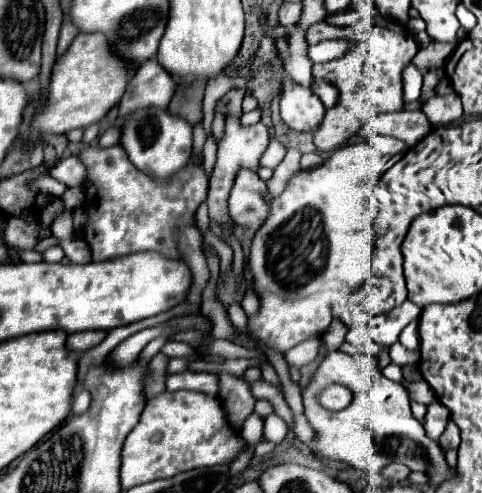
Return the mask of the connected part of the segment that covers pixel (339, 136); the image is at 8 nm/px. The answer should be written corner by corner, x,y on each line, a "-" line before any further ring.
380,18
380,24
362,20
362,22
358,22
354,26
346,26
346,28
338,28
338,26
326,24
326,22
316,22
308,28
306,42
318,44
322,40
352,42
352,48
344,56
312,66
312,76
316,80
334,84
340,92
338,104
334,108
326,110
326,116
314,134
314,144
318,146
318,150
336,150
340,144
344,144
348,138
352,138
368,122
368,116
402,110
402,106
404,106
402,70
416,56
419,45
414,40
414,34
408,32
404,24
390,20
390,18

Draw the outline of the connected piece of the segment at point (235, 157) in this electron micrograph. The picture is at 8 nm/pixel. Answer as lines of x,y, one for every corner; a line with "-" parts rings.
226,118
226,132
218,144
218,158
216,158
214,174
210,180
210,192
208,192
208,210
210,210
210,218
216,224
226,222
228,226
232,226
232,220
226,210
228,208
228,194
232,188
232,178
236,176
236,170
240,166
252,166
252,170
258,170
258,160
260,160
260,154
268,146
268,138
270,138
268,130
260,122
254,126
242,126
238,118

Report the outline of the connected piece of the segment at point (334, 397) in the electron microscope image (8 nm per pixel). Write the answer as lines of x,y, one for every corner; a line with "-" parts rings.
332,384
320,392
318,402
326,410
342,410
352,402
352,392
340,384

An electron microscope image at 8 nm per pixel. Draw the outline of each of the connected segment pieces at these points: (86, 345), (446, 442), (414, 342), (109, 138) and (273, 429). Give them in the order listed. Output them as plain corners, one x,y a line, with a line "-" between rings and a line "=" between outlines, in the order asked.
84,330
84,332
74,332
74,334
68,334
68,350
74,350
74,352
86,352
94,346
98,346
102,340
106,338
106,332
104,330
=
448,422
448,428
446,428
444,434
440,436
438,444
440,444
440,448
442,448
444,452
450,450
450,448
458,448
458,444
460,444
460,430
456,430
456,426
452,426
452,424
=
416,320
406,330
402,330
400,344
408,350
418,350
418,324
416,324
=
108,128
108,130
98,138
98,146
100,146
100,148
110,148
110,146
118,144
118,140
120,140
118,130
116,130
116,128
=
276,414
266,416
266,420
264,420
264,438
268,442
280,444
286,438
286,432
288,432
288,426
280,416
276,416

